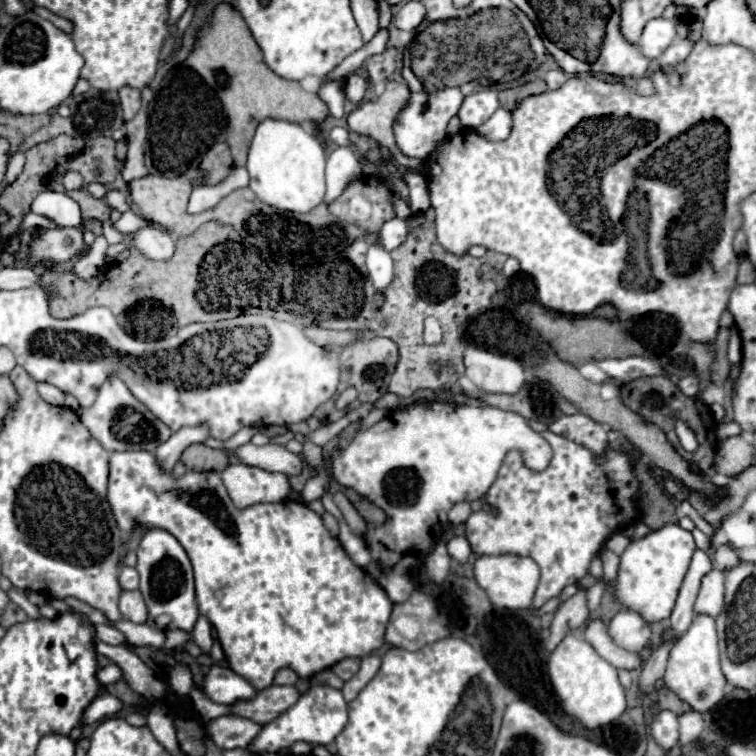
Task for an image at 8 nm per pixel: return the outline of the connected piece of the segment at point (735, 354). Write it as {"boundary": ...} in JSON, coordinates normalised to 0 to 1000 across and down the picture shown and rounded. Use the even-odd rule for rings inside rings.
{"boundary":[[[972,433],[967,435],[967,448],[964,448],[964,478],[970,483],[980,480],[980,446]]]}

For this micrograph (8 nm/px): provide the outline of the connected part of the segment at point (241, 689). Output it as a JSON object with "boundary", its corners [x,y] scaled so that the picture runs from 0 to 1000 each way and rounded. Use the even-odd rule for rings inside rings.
{"boundary":[[[279,880],[269,901],[269,917],[284,930],[306,933],[316,925],[332,925],[337,919],[337,911],[306,885],[298,885],[292,880]]]}

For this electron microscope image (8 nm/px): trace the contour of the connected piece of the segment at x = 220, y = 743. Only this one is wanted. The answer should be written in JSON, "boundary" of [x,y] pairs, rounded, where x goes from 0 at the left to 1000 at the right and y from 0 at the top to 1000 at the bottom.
{"boundary":[[[295,946],[276,956],[276,972],[290,991],[321,991],[343,967],[345,959],[311,946]]]}

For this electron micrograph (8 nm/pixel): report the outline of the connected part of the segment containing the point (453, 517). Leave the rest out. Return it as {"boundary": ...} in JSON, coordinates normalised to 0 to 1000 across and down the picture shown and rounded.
{"boundary":[[[604,665],[604,668],[594,676],[594,692],[599,692],[599,694],[615,692],[620,681],[623,681],[623,668],[620,668],[620,665]]]}

